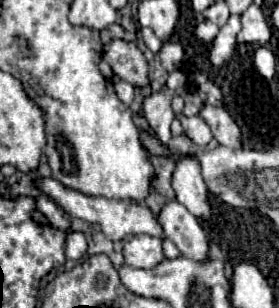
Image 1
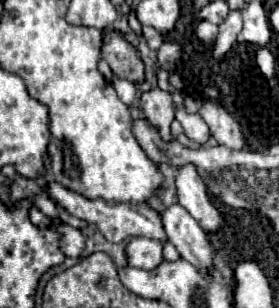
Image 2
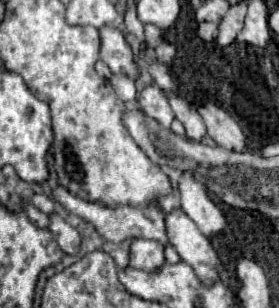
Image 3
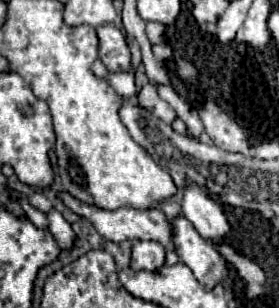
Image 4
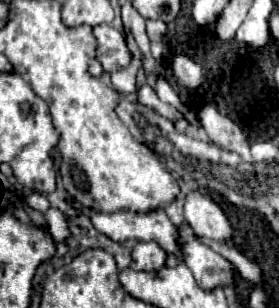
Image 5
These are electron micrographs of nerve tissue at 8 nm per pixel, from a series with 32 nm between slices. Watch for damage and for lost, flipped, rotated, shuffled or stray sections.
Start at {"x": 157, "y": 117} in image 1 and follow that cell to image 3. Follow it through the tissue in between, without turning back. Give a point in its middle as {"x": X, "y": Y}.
{"x": 156, "y": 105}

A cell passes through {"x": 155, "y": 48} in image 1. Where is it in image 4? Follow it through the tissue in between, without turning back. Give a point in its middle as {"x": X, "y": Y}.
{"x": 155, "y": 32}

